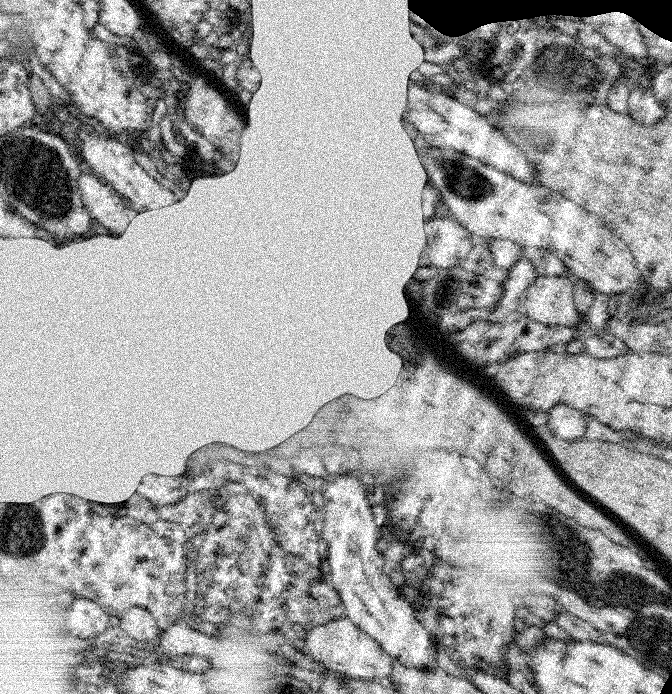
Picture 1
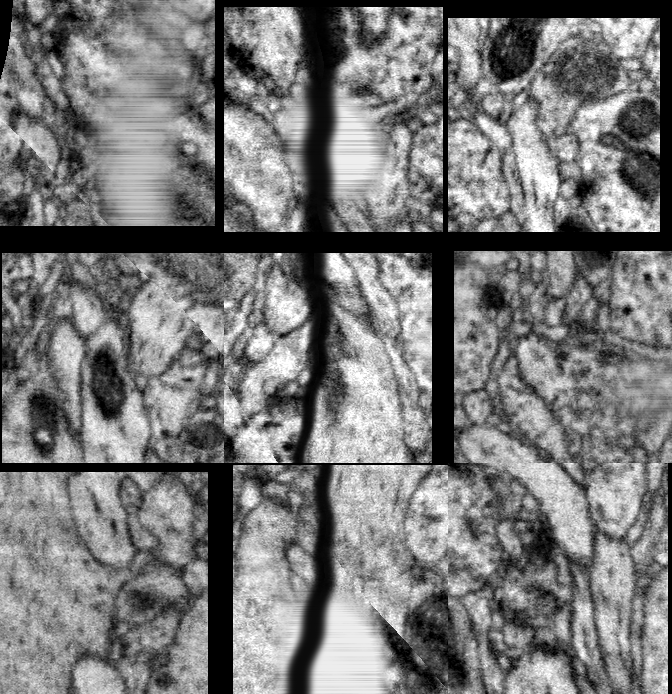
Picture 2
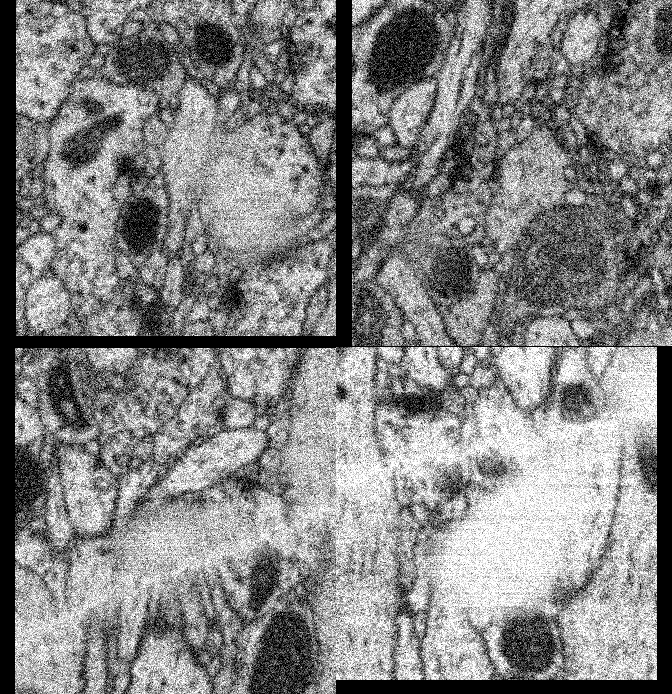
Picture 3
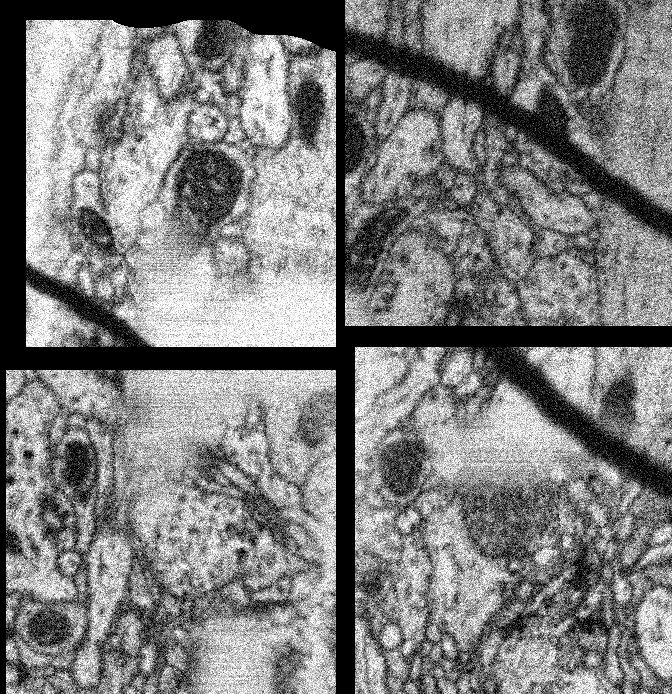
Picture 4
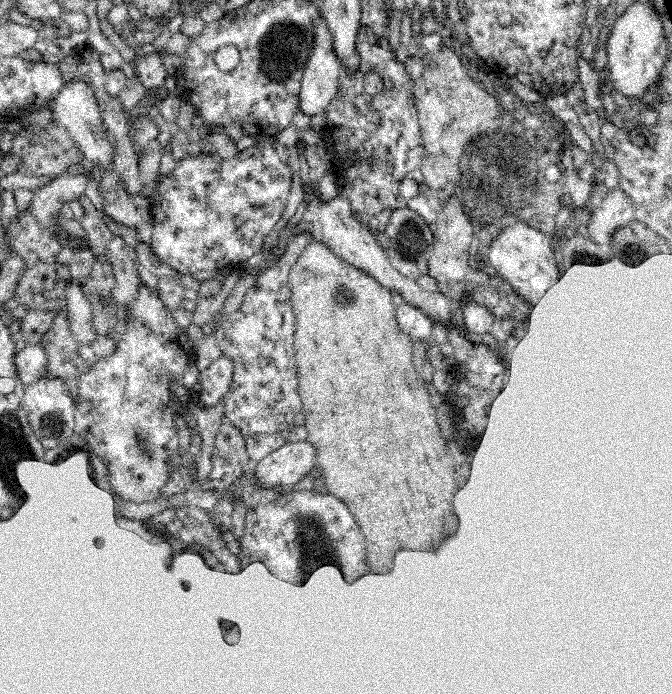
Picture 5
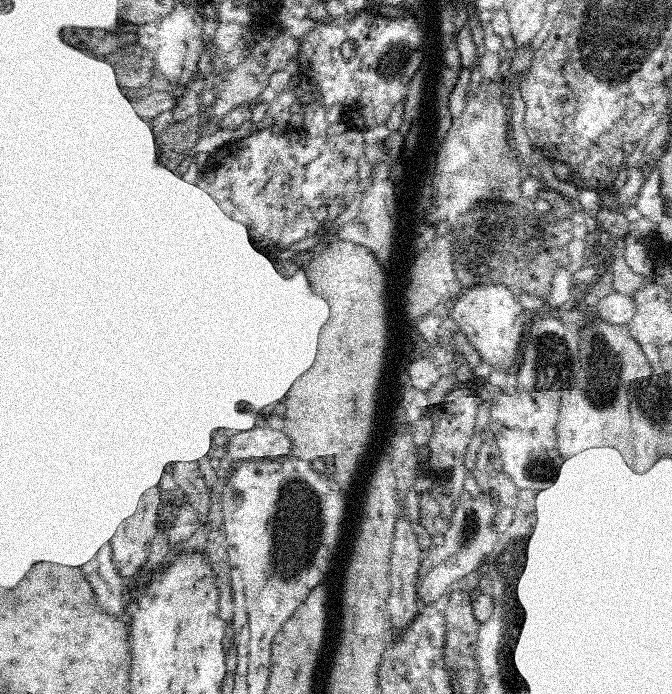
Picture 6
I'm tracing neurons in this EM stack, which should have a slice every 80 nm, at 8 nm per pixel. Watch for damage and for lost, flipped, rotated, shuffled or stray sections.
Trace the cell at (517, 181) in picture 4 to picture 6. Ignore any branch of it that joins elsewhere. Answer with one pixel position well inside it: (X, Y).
(257, 449)

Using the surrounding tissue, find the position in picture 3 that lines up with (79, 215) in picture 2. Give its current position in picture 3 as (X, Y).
(629, 305)

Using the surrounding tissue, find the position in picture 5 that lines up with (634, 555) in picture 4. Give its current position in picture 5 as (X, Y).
(617, 144)

